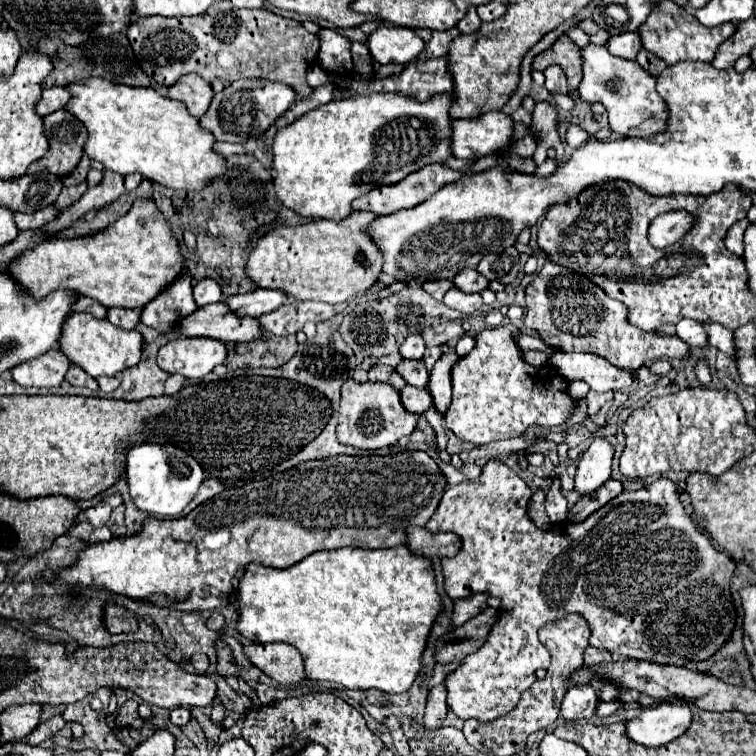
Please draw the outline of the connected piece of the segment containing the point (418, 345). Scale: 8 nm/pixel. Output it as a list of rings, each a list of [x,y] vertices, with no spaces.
[[[412,333],[400,347],[400,353],[404,359],[422,359],[424,351],[426,351],[426,343],[420,333]]]

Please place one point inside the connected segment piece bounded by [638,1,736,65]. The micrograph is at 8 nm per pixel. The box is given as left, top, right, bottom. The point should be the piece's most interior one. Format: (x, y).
(671, 33)

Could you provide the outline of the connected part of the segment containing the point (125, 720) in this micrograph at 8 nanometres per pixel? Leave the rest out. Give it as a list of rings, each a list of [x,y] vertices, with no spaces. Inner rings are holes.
[[[126,701],[124,705],[122,705],[122,709],[118,711],[118,725],[120,727],[134,727],[134,729],[140,729],[142,727],[142,719],[138,717],[138,711],[136,711],[136,707],[138,707],[138,703],[134,703],[134,701]]]

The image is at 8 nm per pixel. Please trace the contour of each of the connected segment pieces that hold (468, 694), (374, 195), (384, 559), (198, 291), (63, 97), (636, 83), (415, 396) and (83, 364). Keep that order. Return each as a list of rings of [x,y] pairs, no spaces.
[[[498,459],[488,461],[478,479],[462,481],[460,485],[454,485],[448,491],[444,491],[440,507],[436,509],[436,513],[432,515],[432,521],[428,521],[426,527],[428,527],[428,531],[452,531],[462,539],[462,551],[452,559],[442,559],[444,577],[446,577],[444,587],[446,587],[448,597],[452,597],[456,601],[456,599],[468,597],[470,593],[486,591],[486,593],[502,599],[502,605],[498,609],[500,617],[496,621],[496,627],[492,627],[492,635],[488,635],[486,643],[476,653],[468,655],[458,665],[458,717],[460,719],[474,717],[478,721],[492,721],[504,713],[510,713],[518,705],[522,693],[536,681],[536,671],[548,669],[548,665],[550,665],[550,653],[538,641],[538,629],[550,621],[556,621],[556,619],[568,615],[568,613],[580,613],[586,617],[586,621],[592,629],[592,645],[594,647],[608,649],[610,653],[618,653],[618,655],[624,655],[630,659],[644,659],[644,661],[654,661],[654,663],[688,667],[688,665],[694,665],[698,661],[712,657],[714,651],[718,651],[724,645],[724,641],[728,639],[728,635],[732,633],[734,623],[736,623],[736,609],[734,609],[732,597],[730,597],[730,579],[734,573],[734,561],[724,551],[714,547],[712,539],[708,535],[704,535],[704,531],[694,523],[692,515],[686,513],[686,507],[684,507],[680,495],[682,493],[680,493],[678,483],[674,483],[672,479],[666,479],[666,477],[658,477],[648,487],[642,487],[638,491],[620,493],[618,497],[608,501],[608,505],[594,511],[590,517],[586,517],[580,523],[564,521],[564,523],[556,523],[548,529],[538,529],[534,525],[534,521],[528,517],[528,501],[532,497],[532,489],[508,465],[504,465]]]
[[[428,165],[404,181],[396,185],[388,185],[384,189],[372,189],[358,201],[352,201],[354,211],[370,211],[374,215],[390,215],[400,209],[416,207],[426,201],[432,193],[436,193],[444,183],[458,181],[462,173],[454,169],[444,169],[444,165]]]
[[[406,545],[384,551],[336,549],[308,555],[288,569],[248,565],[238,585],[238,631],[254,643],[290,643],[304,657],[306,677],[332,681],[348,689],[404,693],[422,671],[422,655],[436,619],[444,613],[432,561],[414,557]]]
[[[206,277],[206,279],[200,279],[196,285],[194,285],[194,299],[198,303],[198,307],[202,305],[208,305],[208,303],[214,303],[214,301],[222,301],[222,291],[220,291],[220,285]]]
[[[64,87],[46,89],[36,103],[36,115],[46,117],[48,113],[54,113],[54,111],[62,109],[66,103],[68,103],[68,89],[64,89]]]
[[[586,45],[580,49],[584,77],[578,95],[586,103],[602,103],[610,117],[610,129],[622,137],[648,137],[666,129],[666,105],[656,93],[656,79],[646,73],[636,61],[620,59],[608,53],[606,47]]]
[[[406,385],[402,391],[402,403],[408,411],[412,413],[422,413],[426,411],[430,405],[432,405],[432,395],[426,387],[412,387],[412,385]]]
[[[74,313],[64,321],[58,349],[70,359],[72,365],[84,369],[96,379],[100,375],[116,375],[128,367],[138,365],[142,355],[142,335],[134,329],[124,331],[114,327],[108,319],[94,319],[90,313]]]

